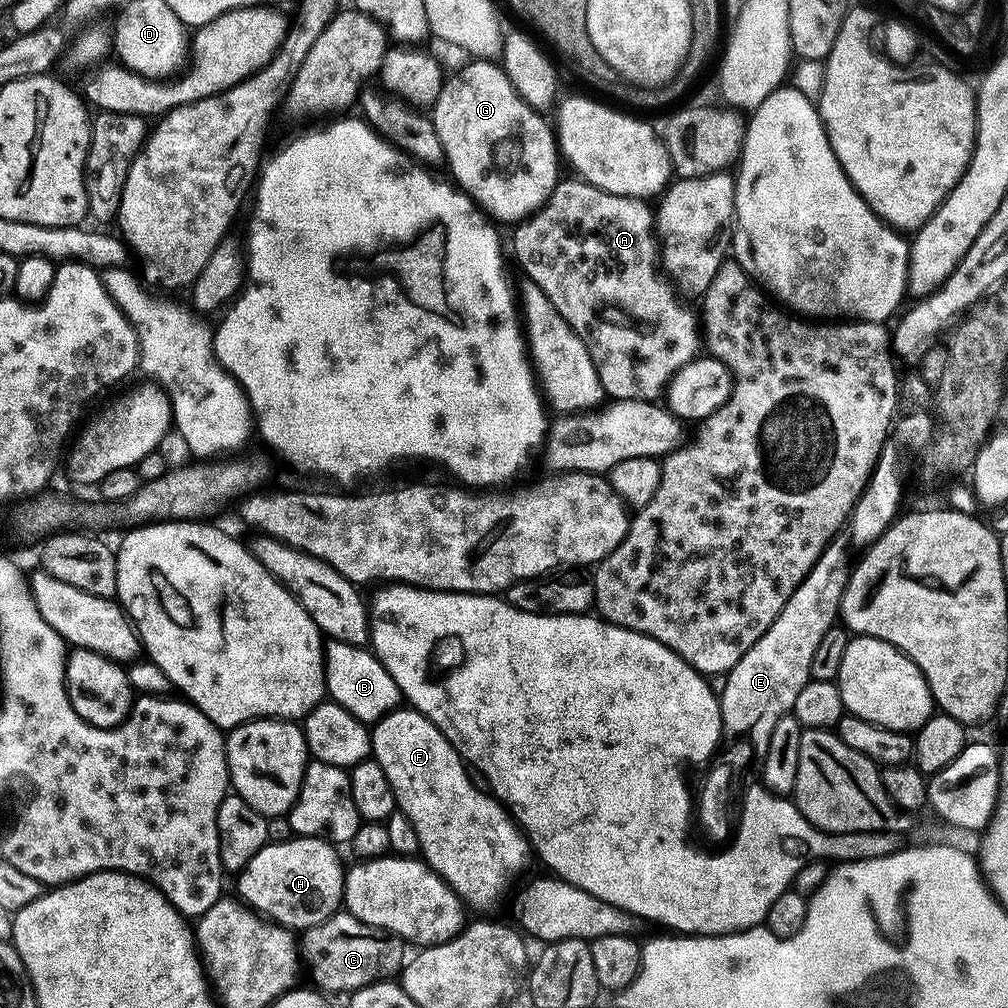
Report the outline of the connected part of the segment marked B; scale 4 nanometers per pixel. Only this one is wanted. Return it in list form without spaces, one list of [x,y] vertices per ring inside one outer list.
[[[329,639],[324,653],[324,687],[331,703],[341,704],[363,724],[373,725],[401,707],[400,688],[382,662],[367,647]]]

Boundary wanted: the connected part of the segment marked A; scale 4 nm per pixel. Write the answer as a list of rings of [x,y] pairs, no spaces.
[[[561,179],[550,194],[548,203],[537,210],[537,212],[533,212],[527,220],[519,221],[519,223],[511,229],[511,232],[513,231],[512,252],[516,255],[516,260],[520,263],[521,270],[524,271],[523,275],[527,277],[527,279],[533,280],[533,282],[540,287],[542,294],[546,294],[546,298],[550,298],[554,310],[558,310],[558,314],[562,314],[562,318],[566,318],[566,322],[574,330],[574,334],[578,334],[578,338],[582,338],[582,342],[586,346],[586,350],[594,362],[598,378],[604,387],[605,397],[611,398],[613,401],[624,399],[647,400],[651,402],[659,401],[661,396],[665,393],[666,387],[669,384],[669,380],[672,379],[672,376],[675,375],[677,370],[684,367],[686,363],[690,363],[697,355],[697,317],[695,320],[695,318],[692,317],[691,310],[683,308],[683,306],[680,305],[681,297],[679,295],[676,295],[676,297],[672,294],[673,289],[669,287],[658,271],[658,242],[654,237],[653,209],[651,207],[648,209],[647,206],[644,205],[647,203],[645,203],[643,199],[635,196],[610,194],[606,190],[595,188],[592,184],[587,184],[587,182],[582,179],[571,179],[572,180]]]

